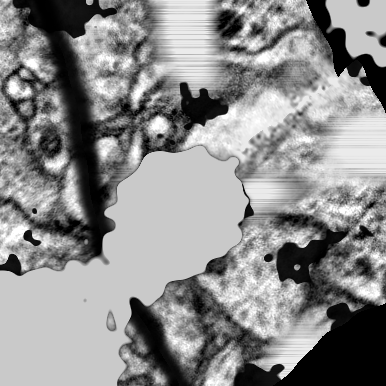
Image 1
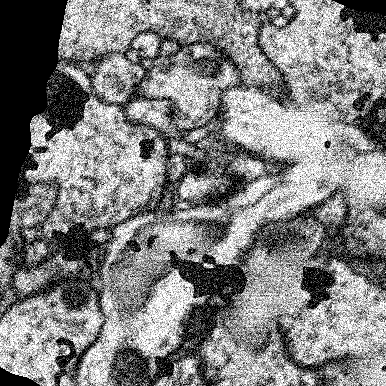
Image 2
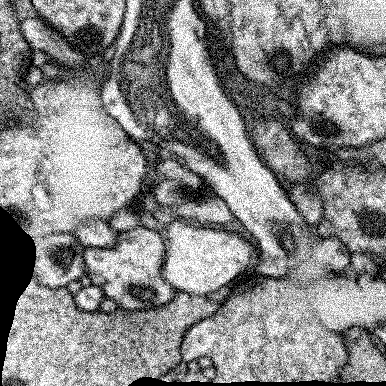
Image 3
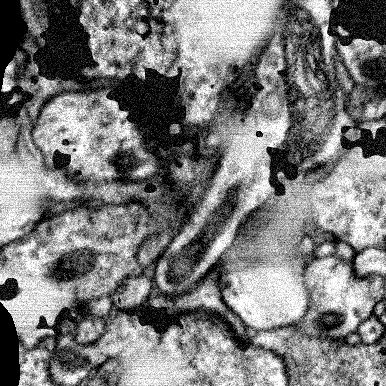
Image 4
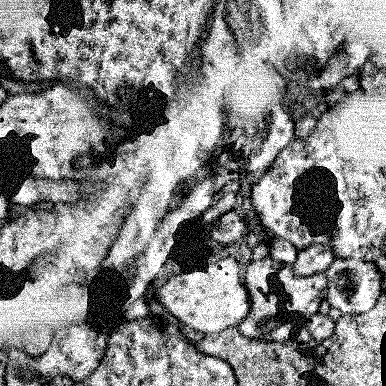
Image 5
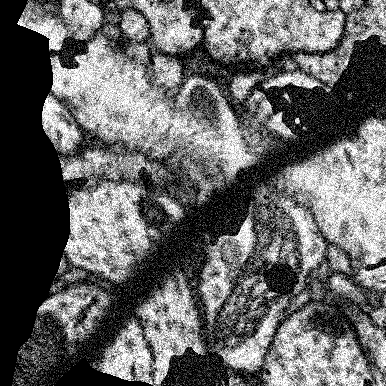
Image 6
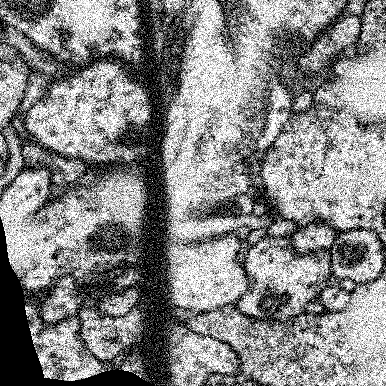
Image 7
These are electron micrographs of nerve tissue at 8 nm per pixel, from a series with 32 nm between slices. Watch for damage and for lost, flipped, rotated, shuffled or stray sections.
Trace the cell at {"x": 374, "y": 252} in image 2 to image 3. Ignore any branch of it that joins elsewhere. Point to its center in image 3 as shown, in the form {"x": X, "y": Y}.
{"x": 378, "y": 214}

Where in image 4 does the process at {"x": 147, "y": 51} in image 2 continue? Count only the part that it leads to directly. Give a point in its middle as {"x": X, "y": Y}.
{"x": 370, "y": 330}

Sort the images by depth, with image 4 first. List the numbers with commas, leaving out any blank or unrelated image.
4, 6, 5, 3, 7, 1, 2

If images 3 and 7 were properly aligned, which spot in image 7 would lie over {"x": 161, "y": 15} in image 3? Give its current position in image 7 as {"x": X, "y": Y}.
{"x": 223, "y": 3}

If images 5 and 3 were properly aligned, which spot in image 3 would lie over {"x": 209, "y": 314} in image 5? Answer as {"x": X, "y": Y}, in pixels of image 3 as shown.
{"x": 200, "y": 277}

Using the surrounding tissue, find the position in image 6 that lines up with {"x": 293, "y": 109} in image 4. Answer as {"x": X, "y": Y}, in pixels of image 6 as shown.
{"x": 254, "y": 256}

